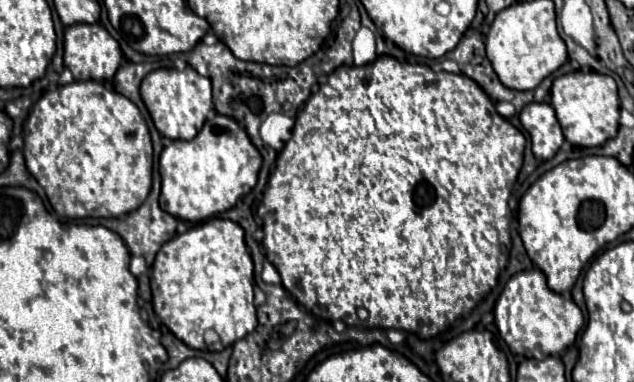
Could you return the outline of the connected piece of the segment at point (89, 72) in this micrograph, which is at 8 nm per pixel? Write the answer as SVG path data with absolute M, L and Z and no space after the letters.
M75 23L65 29L65 67L73 73L77 81L81 79L93 79L93 81L109 81L113 79L115 71L119 69L119 63L123 59L119 43L107 33L107 29L101 23Z

